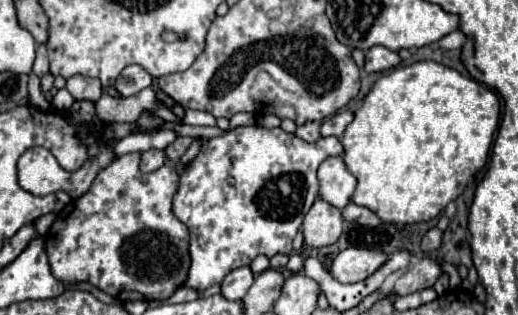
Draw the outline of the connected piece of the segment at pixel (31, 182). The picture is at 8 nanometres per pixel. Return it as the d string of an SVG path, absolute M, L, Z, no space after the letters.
M95 143L95 145L89 147L89 159L85 161L85 165L81 169L73 171L73 173L67 173L67 171L60 167L49 150L43 147L31 147L19 159L19 183L21 183L23 189L27 189L29 193L33 193L35 196L45 196L57 191L65 191L65 193L71 195L71 199L77 199L83 193L87 193L87 189L93 183L95 175L103 167L107 167L113 159L115 159L115 155L113 155L113 143L107 145L107 147L101 147L99 143Z

